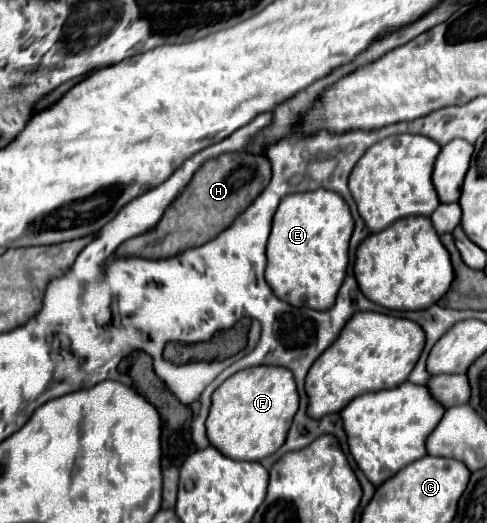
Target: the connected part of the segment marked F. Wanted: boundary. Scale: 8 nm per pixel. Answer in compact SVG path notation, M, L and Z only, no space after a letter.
M252 366L240 370L224 380L212 394L212 408L206 420L208 440L214 448L234 460L262 460L284 444L298 404L300 396L288 368Z

